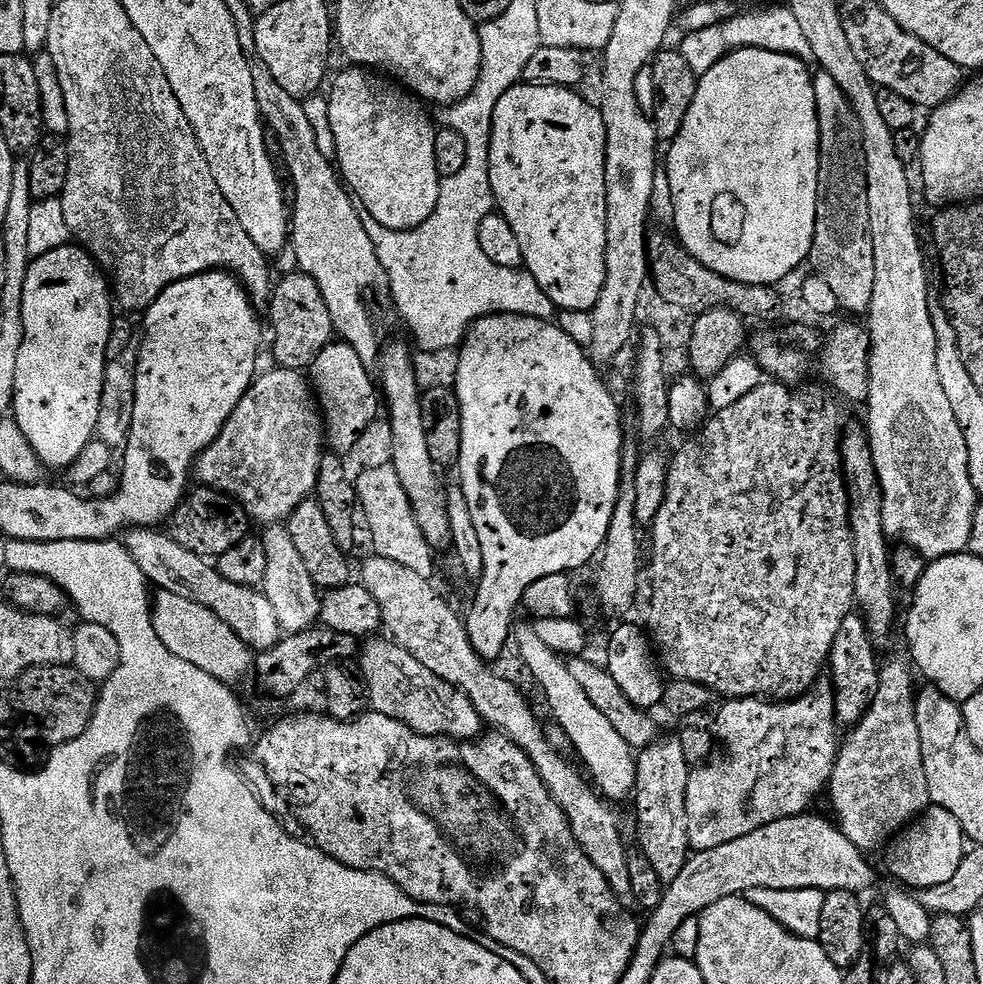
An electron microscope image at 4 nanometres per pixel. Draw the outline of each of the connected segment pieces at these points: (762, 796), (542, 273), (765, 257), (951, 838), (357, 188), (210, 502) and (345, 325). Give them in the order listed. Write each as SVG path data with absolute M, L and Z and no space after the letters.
M821 678L805 696L796 700L769 702L764 698L732 698L714 716L714 736L724 747L724 757L709 759L693 767L688 774L686 786L686 818L690 830L690 849L692 852L714 850L714 846L726 846L734 838L754 834L770 822L782 818L802 816L816 800L820 791L829 787L832 771L836 765L838 739L836 740L835 694L831 679Z
M518 83L502 98L498 98L498 106L494 106L494 122L490 138L490 186L495 207L501 216L510 222L510 230L514 230L518 243L522 245L524 268L532 280L538 282L552 303L560 310L582 310L591 312L598 302L598 294L602 294L602 282L606 282L606 126L599 107L580 97L579 91L554 86L534 86Z
M738 48L735 52L731 52L726 58L722 58L718 62L718 66L714 66L705 74L699 77L696 85L696 93L694 94L694 102L690 102L690 110L686 114L686 118L682 122L682 130L678 130L678 134L667 145L668 161L666 167L668 169L670 180L670 192L673 195L674 214L671 223L676 226L675 235L678 237L684 249L688 251L694 258L698 258L698 262L702 262L702 266L706 266L710 270L714 270L720 276L725 276L727 280L734 282L742 282L743 284L770 284L779 285L779 280L784 280L800 263L807 261L812 255L812 243L814 242L814 209L818 206L818 170L820 169L820 127L818 126L818 110L814 102L814 86L812 85L814 76L810 71L809 65L803 64L798 58L794 58L790 54L778 54L770 50L758 50L757 48Z
M925 811L922 818L917 819L914 826L909 827L899 840L900 844L891 845L892 872L900 876L899 883L904 886L927 886L946 882L946 878L954 874L954 870L964 861L966 837L954 814L949 812Z
M348 66L345 69L333 82L332 93L326 96L330 110L330 130L334 130L335 163L339 175L366 213L367 219L395 232L408 232L422 226L422 222L426 222L426 218L430 218L438 206L442 183L438 166L434 162L437 125L432 124L431 118L424 113L425 105L391 79L359 66Z
M203 486L195 488L185 495L179 506L172 512L166 532L183 549L190 550L191 553L198 554L204 559L216 560L250 534L248 528L250 517L232 496L214 492L212 488Z
M258 58L252 60L252 73L254 74L254 98L258 98L260 115L265 125L267 125L271 132L278 138L278 142L282 146L282 163L288 167L288 176L292 179L292 192L296 195L296 201L291 201L290 204L290 252L296 255L295 267L299 269L299 271L306 273L310 278L314 278L314 282L318 284L318 290L322 290L322 302L326 302L326 310L330 312L330 322L332 323L333 333L335 333L343 343L350 345L364 364L369 366L375 365L380 358L382 343L380 344L380 332L376 329L376 320L372 317L371 310L368 309L367 296L368 292L380 292L388 288L388 270L382 266L382 262L376 253L374 242L370 242L370 234L366 234L366 226L364 225L365 217L362 215L357 201L346 191L345 185L342 183L333 161L328 160L326 154L322 154L321 151L318 150L318 137L314 135L314 129L310 127L310 121L306 119L306 110L304 109L303 103L301 103L297 97L286 94L286 90L282 90L282 86L278 86L274 74L270 74L270 70L266 70L266 66Z

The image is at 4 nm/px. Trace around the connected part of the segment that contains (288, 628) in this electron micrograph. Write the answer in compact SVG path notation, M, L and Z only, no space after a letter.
M268 526L263 529L262 539L266 550L266 578L262 585L264 597L274 606L278 614L280 631L284 634L305 632L320 620L321 593L314 578L306 570L306 562L298 555L294 547L294 538L290 538L287 527Z

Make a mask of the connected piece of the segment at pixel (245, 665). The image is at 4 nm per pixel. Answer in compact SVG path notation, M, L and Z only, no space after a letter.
M157 591L152 602L152 621L154 622L154 634L158 634L158 638L162 638L162 646L166 646L166 650L170 650L170 654L178 654L178 658L182 662L190 662L190 666L198 666L198 670L206 670L206 674L218 678L218 682L236 686L239 680L247 678L248 671L250 673L253 671L253 649L249 648L246 642L242 642L242 638L238 638L238 634L234 634L234 630L230 630L230 626L226 626L226 622L222 622L222 618L218 618L218 614L206 610L206 606L202 606L198 602L190 602L190 598Z

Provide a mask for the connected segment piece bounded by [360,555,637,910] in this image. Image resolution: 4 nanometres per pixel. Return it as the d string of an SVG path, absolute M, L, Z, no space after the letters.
M370 556L362 566L360 580L378 602L383 627L389 631L389 637L414 655L432 674L466 694L481 721L511 738L534 762L543 784L566 814L571 833L583 852L602 871L619 904L629 910L635 909L637 902L631 889L628 846L624 844L618 820L611 810L613 807L589 784L582 772L580 774L558 753L560 751L549 740L547 729L544 730L517 686L490 672L491 667L474 651L463 619L458 618L427 577L407 570L398 562Z

